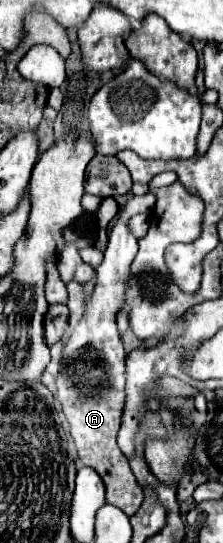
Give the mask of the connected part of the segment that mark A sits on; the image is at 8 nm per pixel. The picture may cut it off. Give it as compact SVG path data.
M148 192L144 196L132 196L126 202L124 210L120 212L120 218L108 236L108 248L104 252L104 260L96 268L94 292L86 304L82 320L78 322L78 326L72 332L72 336L82 336L82 338L70 336L70 340L66 342L60 362L68 362L68 364L62 366L62 370L58 372L58 378L56 378L58 400L62 404L62 412L64 412L66 420L70 424L70 434L74 438L80 460L86 466L94 468L100 474L100 478L104 480L106 500L112 506L118 506L120 510L124 510L124 514L128 514L128 516L136 514L136 510L140 508L140 504L144 500L144 492L138 486L138 482L130 470L128 458L120 452L120 448L116 444L116 434L122 424L120 418L122 418L124 402L126 402L126 394L124 394L126 352L122 346L122 338L118 334L116 314L118 314L120 306L124 304L124 290L126 290L126 284L130 278L130 264L138 252L138 240L128 232L126 224L134 214L148 212L154 204L156 204L156 196L152 192Z

